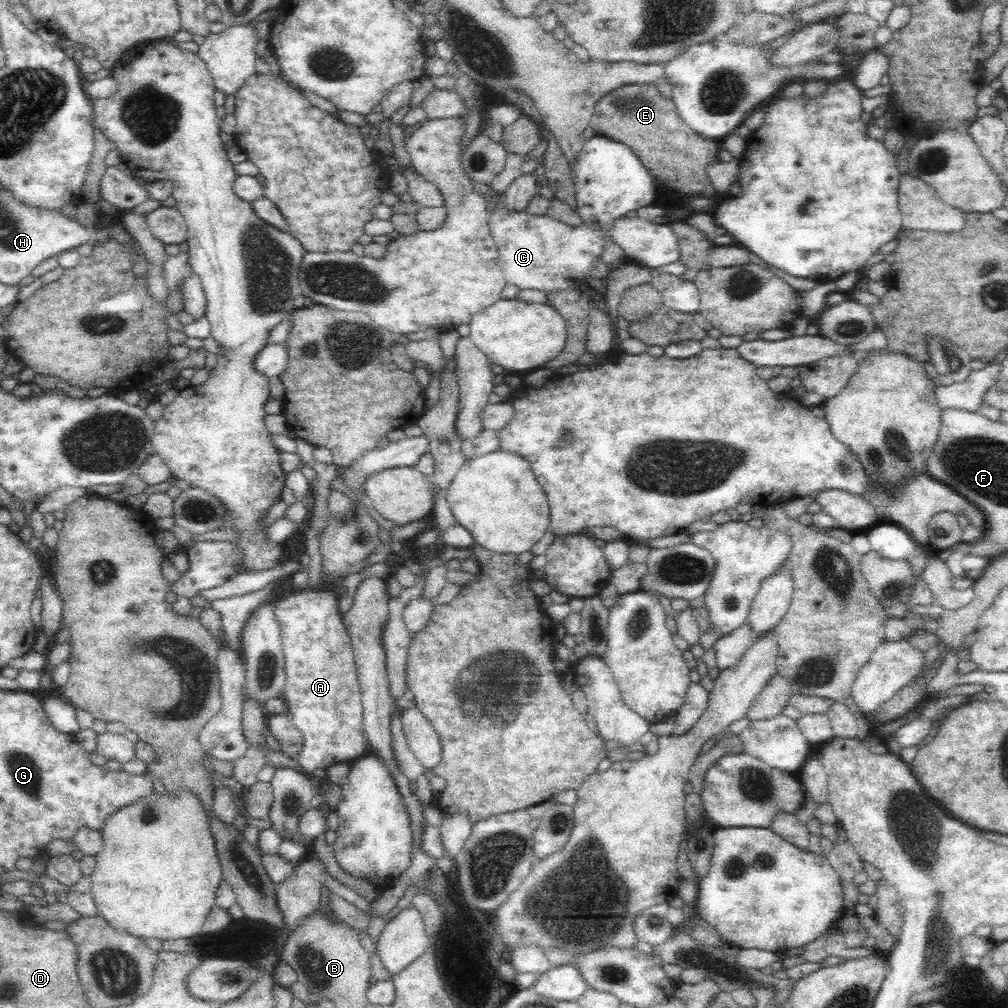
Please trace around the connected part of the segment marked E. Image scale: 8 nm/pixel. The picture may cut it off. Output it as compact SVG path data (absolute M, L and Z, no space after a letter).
M652 84L625 85L602 96L596 103L595 115L597 132L628 146L649 170L656 188L668 188L682 196L706 196L712 192L714 196L706 198L710 200L709 212L715 210L721 198L718 198L706 168L719 161L720 141L706 140L686 126L672 98L662 96Z

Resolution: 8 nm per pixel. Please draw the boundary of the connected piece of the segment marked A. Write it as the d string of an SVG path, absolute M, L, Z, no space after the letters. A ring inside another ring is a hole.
M288 590L274 600L274 617L277 618L281 645L286 666L282 699L291 721L302 733L304 746L298 754L300 766L313 773L317 769L328 770L337 763L352 762L368 752L369 746L363 731L363 706L356 663L354 662L350 636L338 610L338 594L332 591Z

